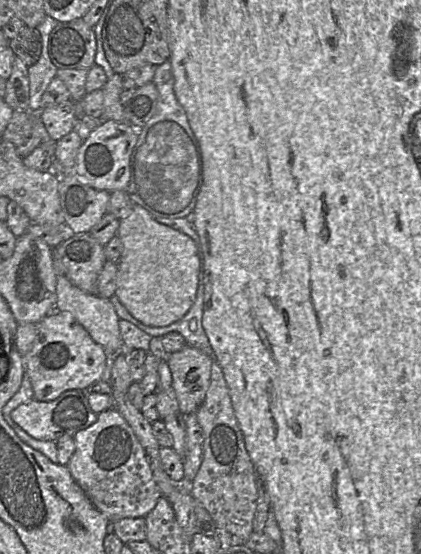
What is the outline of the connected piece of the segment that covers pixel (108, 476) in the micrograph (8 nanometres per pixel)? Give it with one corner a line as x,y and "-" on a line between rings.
116,407
98,414
97,420
74,435
75,451
67,467
92,505
110,522
145,518
162,496
153,479
144,448

